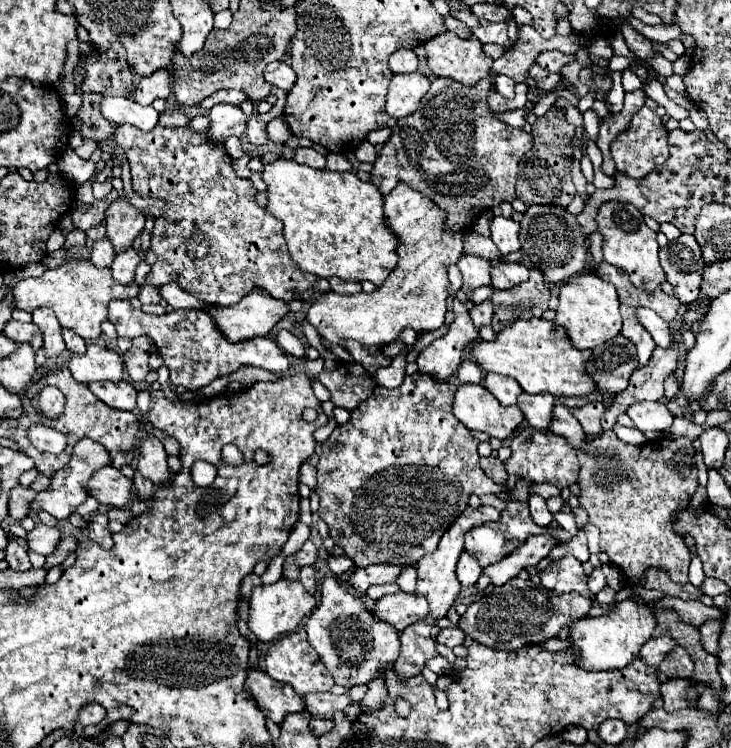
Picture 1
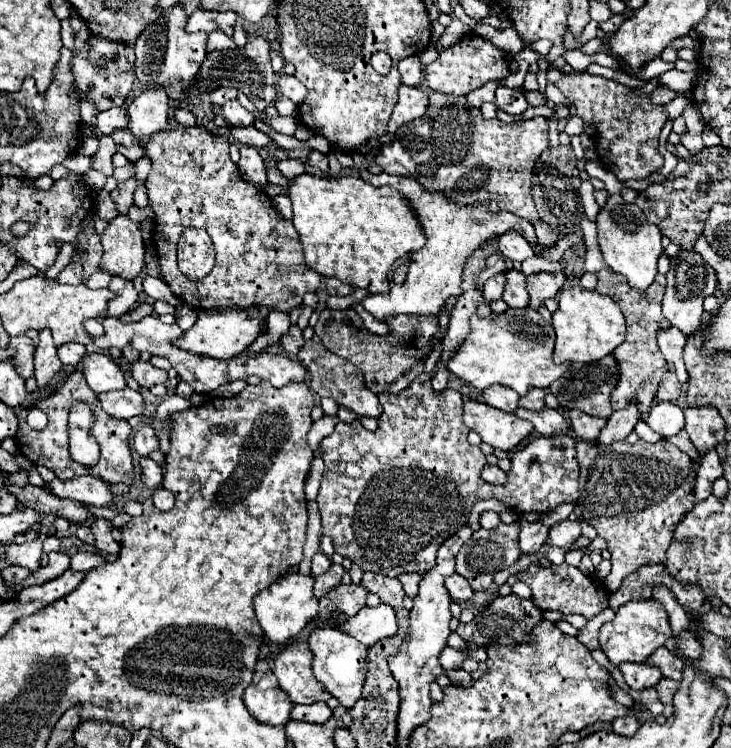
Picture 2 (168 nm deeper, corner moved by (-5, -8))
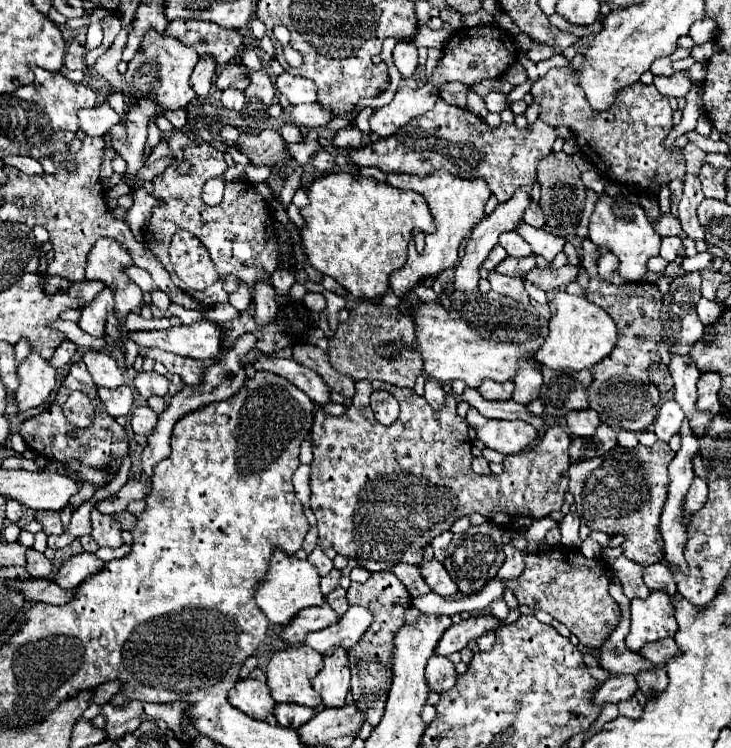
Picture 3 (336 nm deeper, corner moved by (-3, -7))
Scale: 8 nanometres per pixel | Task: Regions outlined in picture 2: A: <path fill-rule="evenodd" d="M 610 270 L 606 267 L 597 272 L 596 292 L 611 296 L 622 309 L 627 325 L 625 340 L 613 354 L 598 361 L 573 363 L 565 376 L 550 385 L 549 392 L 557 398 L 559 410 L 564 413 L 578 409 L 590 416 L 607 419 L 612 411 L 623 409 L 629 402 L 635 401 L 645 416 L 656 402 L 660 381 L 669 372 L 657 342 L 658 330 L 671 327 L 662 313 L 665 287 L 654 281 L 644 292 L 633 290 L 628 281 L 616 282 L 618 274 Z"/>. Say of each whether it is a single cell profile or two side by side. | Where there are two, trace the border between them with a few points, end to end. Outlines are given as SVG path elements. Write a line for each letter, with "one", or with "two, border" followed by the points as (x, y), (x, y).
A: two, border (612, 355), (616, 358), (618, 365), (617, 383), (610, 395), (612, 410)

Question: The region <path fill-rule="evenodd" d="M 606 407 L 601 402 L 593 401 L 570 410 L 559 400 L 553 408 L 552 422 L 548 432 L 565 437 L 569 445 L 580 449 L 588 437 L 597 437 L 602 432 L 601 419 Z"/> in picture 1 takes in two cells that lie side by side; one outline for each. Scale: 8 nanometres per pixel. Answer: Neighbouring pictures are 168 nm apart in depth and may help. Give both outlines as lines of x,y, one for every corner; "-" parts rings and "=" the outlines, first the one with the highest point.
559,400
554,405
552,422
549,424
548,432
565,437
569,445
575,449
580,449
581,444
584,444
588,439
577,418
573,417
570,408
564,406
=
593,401
581,406
581,408
571,409
573,417
577,418
582,430
587,437
597,437
602,432
601,419
606,407
601,402

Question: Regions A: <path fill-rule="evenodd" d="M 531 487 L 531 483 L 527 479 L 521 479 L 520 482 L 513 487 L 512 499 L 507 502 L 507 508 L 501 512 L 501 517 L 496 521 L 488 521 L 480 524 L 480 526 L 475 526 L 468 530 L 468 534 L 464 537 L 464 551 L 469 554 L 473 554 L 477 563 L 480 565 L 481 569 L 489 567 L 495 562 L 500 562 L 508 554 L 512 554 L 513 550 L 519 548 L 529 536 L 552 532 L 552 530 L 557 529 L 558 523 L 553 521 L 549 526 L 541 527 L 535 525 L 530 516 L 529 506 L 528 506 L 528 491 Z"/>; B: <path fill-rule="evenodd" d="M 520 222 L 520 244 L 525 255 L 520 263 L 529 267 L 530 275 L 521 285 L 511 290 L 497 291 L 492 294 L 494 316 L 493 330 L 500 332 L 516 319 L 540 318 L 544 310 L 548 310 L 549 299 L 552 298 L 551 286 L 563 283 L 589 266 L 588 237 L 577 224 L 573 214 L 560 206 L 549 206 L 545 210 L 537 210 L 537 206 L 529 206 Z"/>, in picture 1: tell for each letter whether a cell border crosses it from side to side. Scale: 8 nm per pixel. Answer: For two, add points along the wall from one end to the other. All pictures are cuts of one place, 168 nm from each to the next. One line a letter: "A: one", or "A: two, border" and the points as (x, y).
A: one
B: two, border (530, 269), (535, 268), (539, 270), (550, 286)

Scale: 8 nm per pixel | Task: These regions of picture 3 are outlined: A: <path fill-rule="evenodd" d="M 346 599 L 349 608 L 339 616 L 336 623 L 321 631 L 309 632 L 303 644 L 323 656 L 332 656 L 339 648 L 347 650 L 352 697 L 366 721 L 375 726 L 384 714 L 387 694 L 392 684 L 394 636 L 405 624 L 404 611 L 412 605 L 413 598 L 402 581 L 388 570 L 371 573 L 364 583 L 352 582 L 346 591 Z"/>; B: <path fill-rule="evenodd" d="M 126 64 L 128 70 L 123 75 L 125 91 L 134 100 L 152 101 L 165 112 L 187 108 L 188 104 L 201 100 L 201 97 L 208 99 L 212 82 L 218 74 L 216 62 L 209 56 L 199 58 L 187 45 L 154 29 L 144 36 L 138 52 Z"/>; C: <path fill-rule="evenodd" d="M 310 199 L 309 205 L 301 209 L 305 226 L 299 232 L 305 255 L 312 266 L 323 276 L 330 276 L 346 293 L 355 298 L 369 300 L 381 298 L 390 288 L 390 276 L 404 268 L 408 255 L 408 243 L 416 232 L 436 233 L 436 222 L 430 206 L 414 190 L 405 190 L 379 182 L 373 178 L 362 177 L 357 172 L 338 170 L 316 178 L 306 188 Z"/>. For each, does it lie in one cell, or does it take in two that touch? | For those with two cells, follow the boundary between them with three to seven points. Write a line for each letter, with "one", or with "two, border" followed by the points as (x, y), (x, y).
A: two, border (349, 606), (363, 606), (372, 619), (360, 638), (347, 650)
B: two, border (199, 58), (188, 79), (196, 99)
C: one

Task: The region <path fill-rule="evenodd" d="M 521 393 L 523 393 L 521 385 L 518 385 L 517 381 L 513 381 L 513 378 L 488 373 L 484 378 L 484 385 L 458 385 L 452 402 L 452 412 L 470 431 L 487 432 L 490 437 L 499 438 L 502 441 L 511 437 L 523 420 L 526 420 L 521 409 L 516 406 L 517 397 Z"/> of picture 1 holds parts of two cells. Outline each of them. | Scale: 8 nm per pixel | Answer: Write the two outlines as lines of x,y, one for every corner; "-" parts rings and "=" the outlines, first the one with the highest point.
488,373
484,378
484,388
489,390
490,394
505,406
513,406
517,404
517,397
523,393
521,385
513,378
508,378
500,374
=
482,384
458,385
452,402
452,412
470,431
487,432
490,437
499,438
501,441
511,437
523,420
526,420
518,406
505,407
501,405

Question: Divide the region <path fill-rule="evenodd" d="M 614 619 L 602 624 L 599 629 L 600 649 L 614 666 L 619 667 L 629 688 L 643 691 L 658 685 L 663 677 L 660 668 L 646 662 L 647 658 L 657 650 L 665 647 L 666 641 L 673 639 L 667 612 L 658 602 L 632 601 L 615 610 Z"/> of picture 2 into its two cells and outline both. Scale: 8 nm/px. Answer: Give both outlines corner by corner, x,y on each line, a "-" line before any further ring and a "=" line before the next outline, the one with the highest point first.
653,599
629,602
615,610
615,614
614,619
605,622
599,629
600,649
614,666
646,662
657,648
665,647
666,641
673,639
667,612
=
649,662
624,663
619,666
619,670
629,688
634,691
655,687
663,677
660,668

